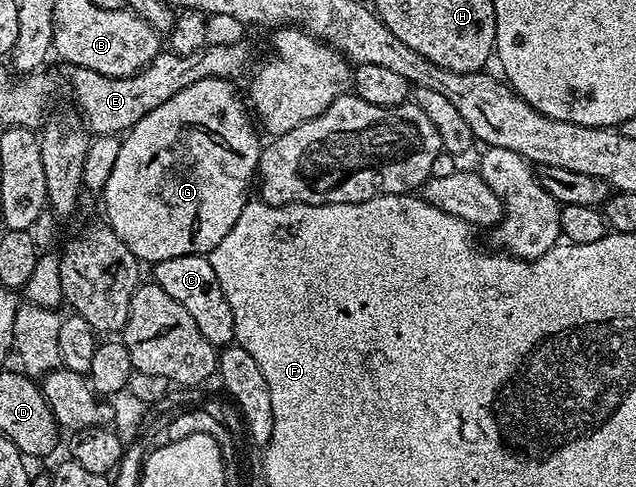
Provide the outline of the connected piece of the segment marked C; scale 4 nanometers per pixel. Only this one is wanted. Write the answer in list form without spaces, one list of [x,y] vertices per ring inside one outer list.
[[[208,255],[170,257],[170,261],[155,264],[154,271],[154,282],[166,289],[166,293],[170,293],[170,297],[194,317],[194,325],[198,325],[202,337],[206,337],[212,347],[223,349],[235,340],[234,313],[230,313],[230,301],[226,301],[226,293],[222,293],[222,285],[218,285],[218,273],[214,273]]]

